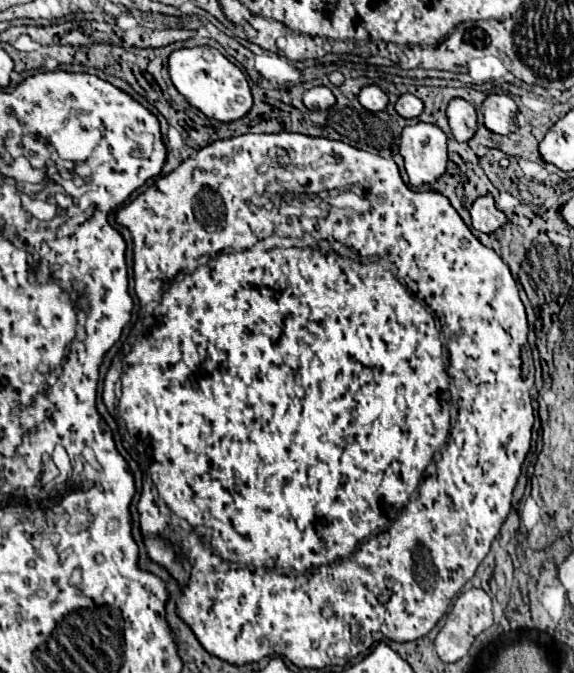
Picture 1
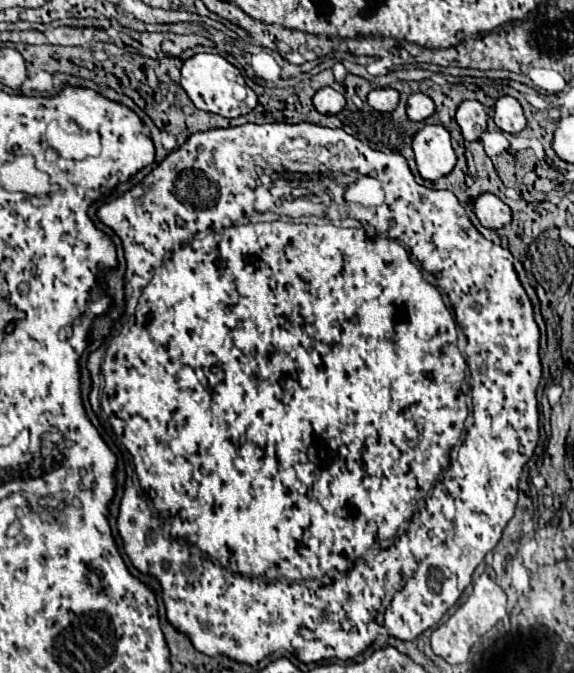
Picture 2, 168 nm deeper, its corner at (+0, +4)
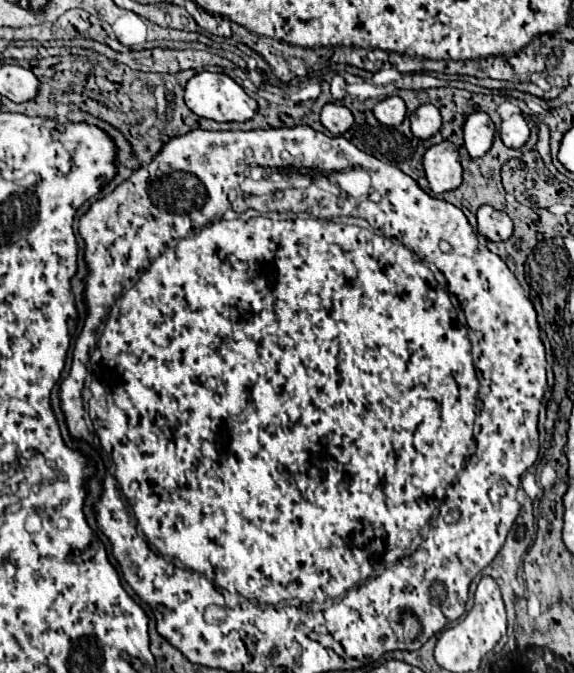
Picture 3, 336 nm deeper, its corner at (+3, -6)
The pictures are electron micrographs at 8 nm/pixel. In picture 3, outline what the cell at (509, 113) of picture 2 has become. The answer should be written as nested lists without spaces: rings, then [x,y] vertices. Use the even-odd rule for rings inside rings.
[[[517,113],[517,115],[511,115],[509,119],[505,119],[501,123],[499,135],[507,147],[511,147],[511,149],[523,147],[525,141],[529,139],[529,127],[527,127],[525,117]]]

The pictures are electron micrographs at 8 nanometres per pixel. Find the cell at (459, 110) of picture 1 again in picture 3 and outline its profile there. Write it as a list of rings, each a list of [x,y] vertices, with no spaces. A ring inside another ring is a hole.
[[[481,111],[471,113],[463,125],[467,153],[473,159],[483,157],[493,143],[493,133],[495,133],[495,125],[487,113],[481,113]]]

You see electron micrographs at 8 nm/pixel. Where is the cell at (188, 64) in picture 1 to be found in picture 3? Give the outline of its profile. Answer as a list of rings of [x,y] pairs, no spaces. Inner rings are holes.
[[[201,71],[187,81],[185,103],[195,115],[213,121],[247,121],[257,111],[257,101],[251,99],[241,85],[237,85],[229,75],[213,71]]]

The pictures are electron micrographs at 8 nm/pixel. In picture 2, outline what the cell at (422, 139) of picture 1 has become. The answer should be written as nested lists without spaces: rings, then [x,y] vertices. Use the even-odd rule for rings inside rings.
[[[424,125],[424,129],[414,135],[412,147],[422,179],[436,181],[452,173],[456,153],[450,143],[450,133],[442,125]]]

